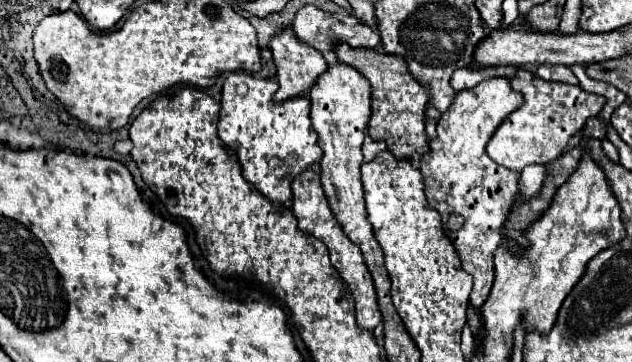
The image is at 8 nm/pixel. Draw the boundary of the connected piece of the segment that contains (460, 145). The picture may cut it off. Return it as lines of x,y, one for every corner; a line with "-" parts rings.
494,76
490,80
476,84
474,88
456,92
454,102
450,104
446,114
442,114
438,120
438,136
434,140
430,140
430,152
420,158
420,172
424,176
426,200
434,210
440,212
442,228
444,228
446,236
450,238
450,242
452,242
452,246
462,262
462,268
474,278
470,302
476,308
480,308
486,302
486,298
492,290
492,282
494,282
494,262
492,262
494,258
492,258
492,254
502,244
500,228
502,228
504,220
508,218
510,204
518,192
518,178
520,178
518,172
508,170
504,166
498,166
492,158
488,158
486,142
490,142
494,130
514,110
518,110
518,106
522,106
522,102
524,102
522,94
518,94
510,86
510,80
502,78
502,76

